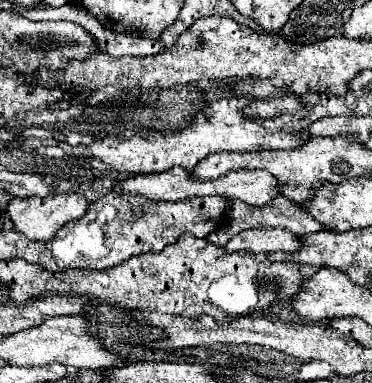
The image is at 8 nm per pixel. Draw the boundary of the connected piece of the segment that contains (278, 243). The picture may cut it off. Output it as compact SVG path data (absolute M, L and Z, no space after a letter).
M276 227L276 229L252 229L236 235L228 245L226 251L252 251L252 253L274 253L274 251L298 251L302 241L296 233Z

